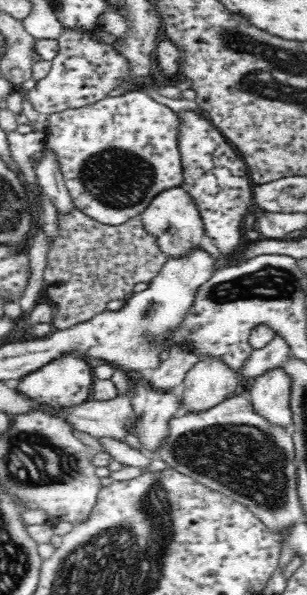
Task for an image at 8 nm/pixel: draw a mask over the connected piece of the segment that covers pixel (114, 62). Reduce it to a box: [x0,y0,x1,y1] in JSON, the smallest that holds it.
[24,28,135,115]

